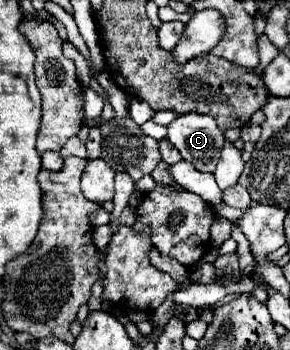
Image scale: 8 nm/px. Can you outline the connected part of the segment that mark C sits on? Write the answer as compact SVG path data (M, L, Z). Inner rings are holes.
M185 113L169 125L169 141L195 169L213 173L225 137L211 115Z

